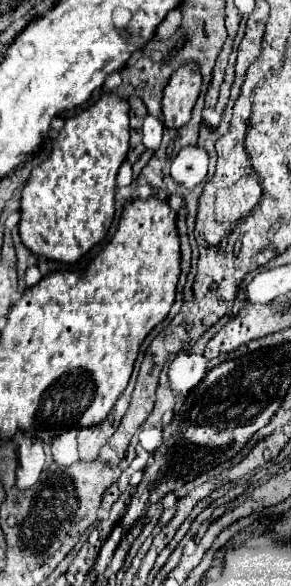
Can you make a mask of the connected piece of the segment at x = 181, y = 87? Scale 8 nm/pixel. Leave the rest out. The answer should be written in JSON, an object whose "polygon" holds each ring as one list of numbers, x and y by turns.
{"polygon":[[190,62,178,68,164,88,162,118,166,128,180,128,190,120,190,112,200,94,202,74,198,64]]}

